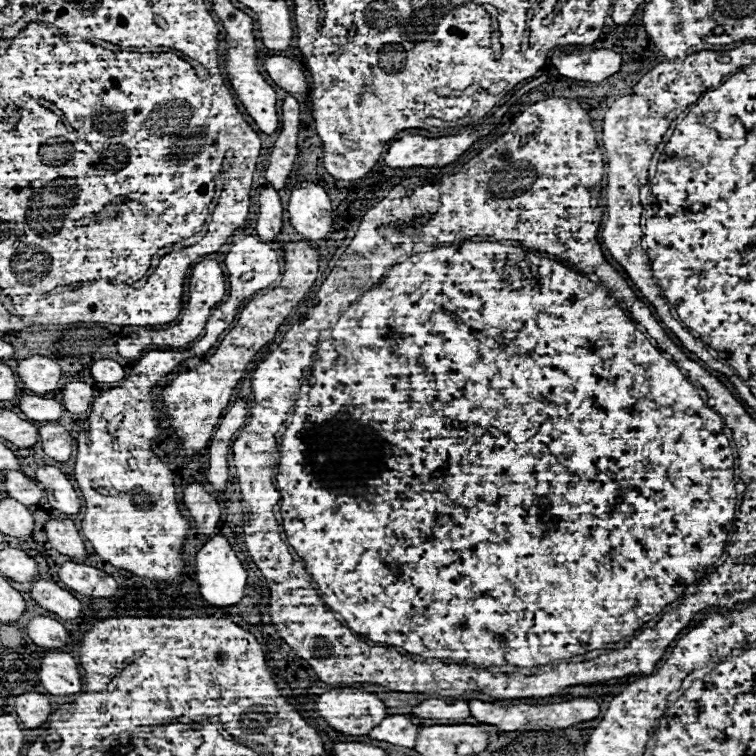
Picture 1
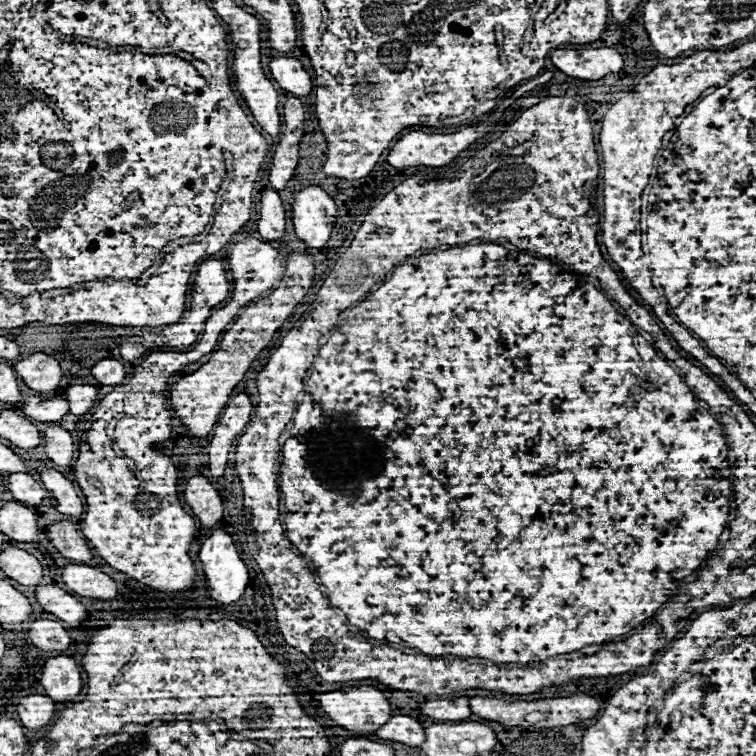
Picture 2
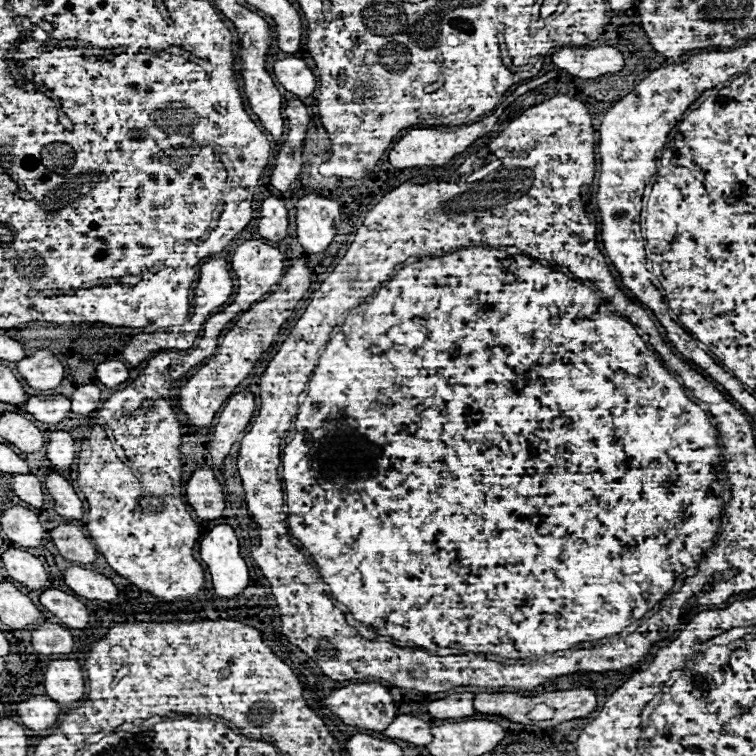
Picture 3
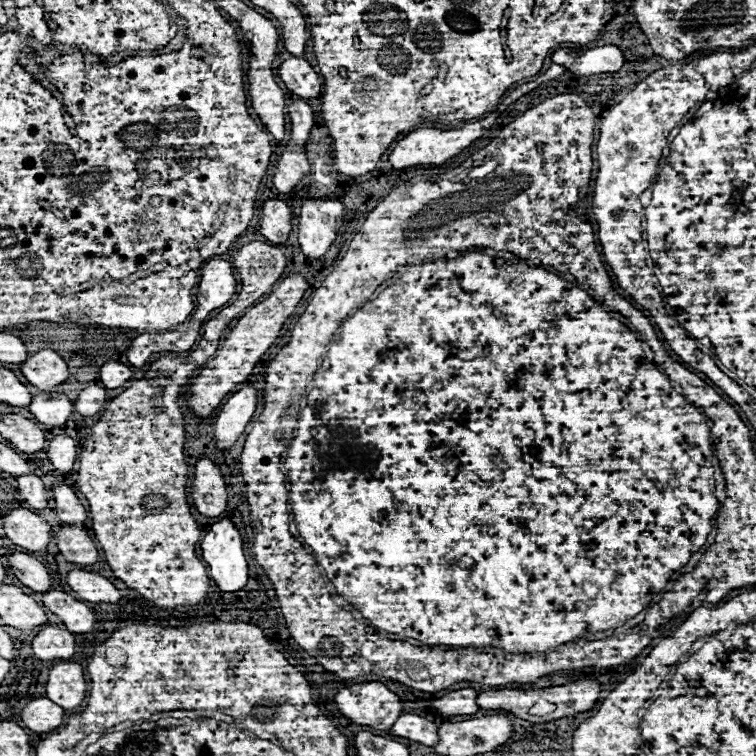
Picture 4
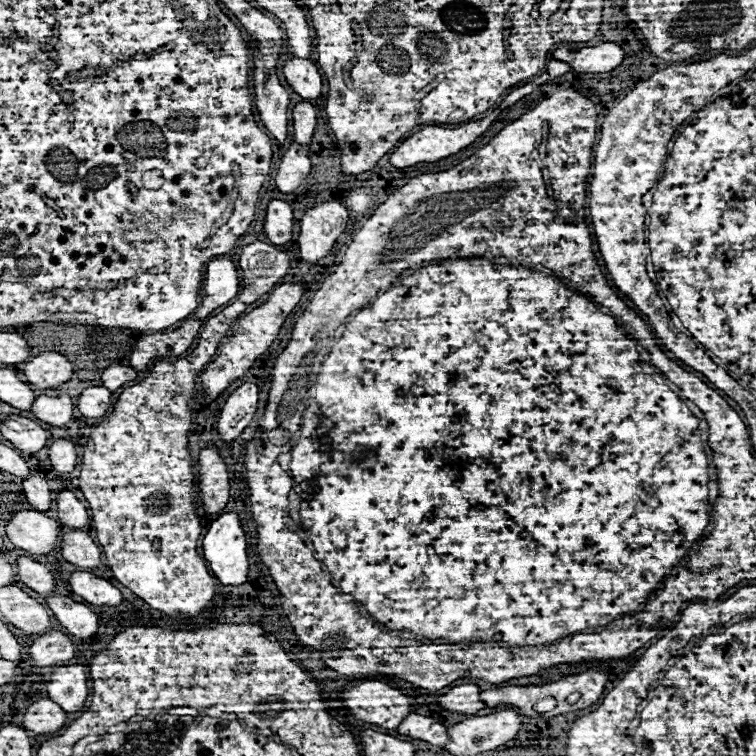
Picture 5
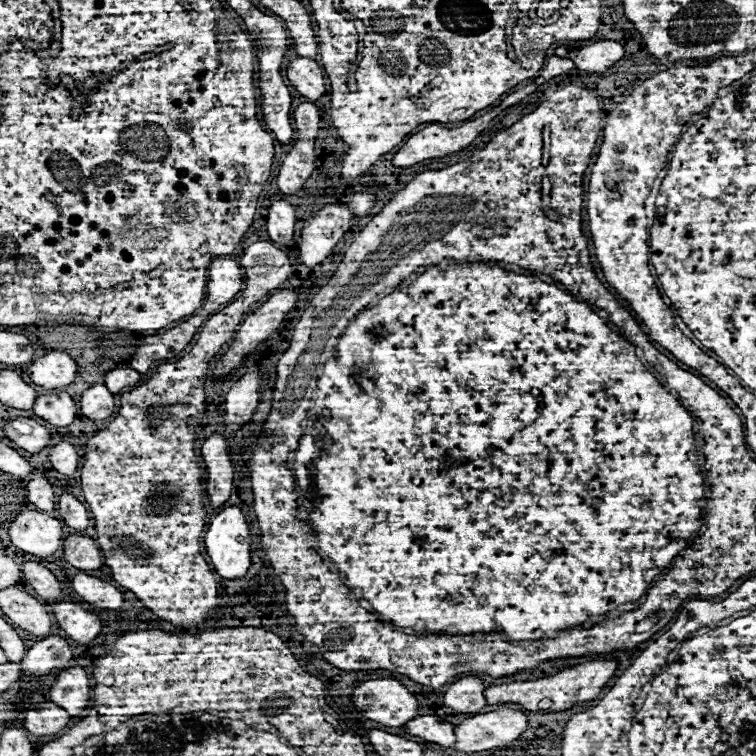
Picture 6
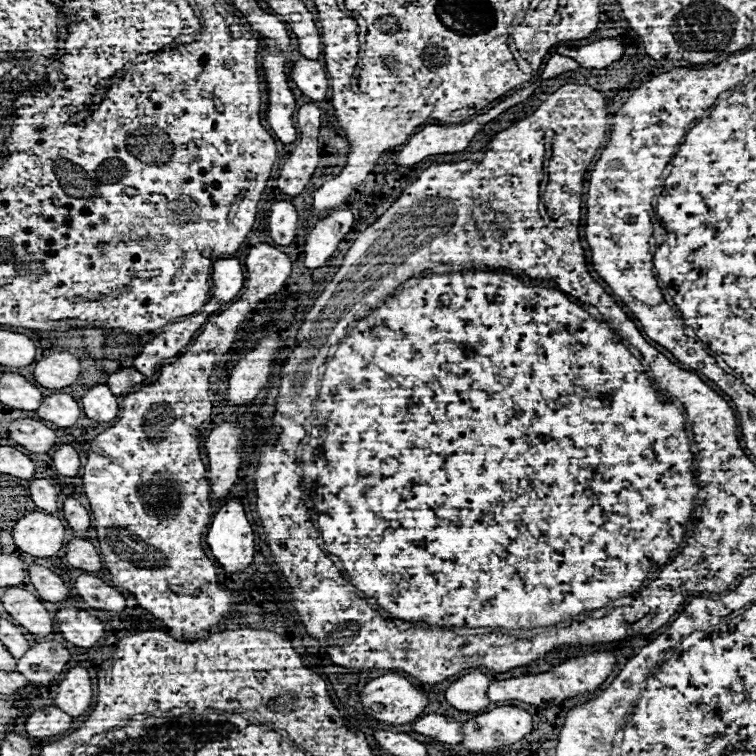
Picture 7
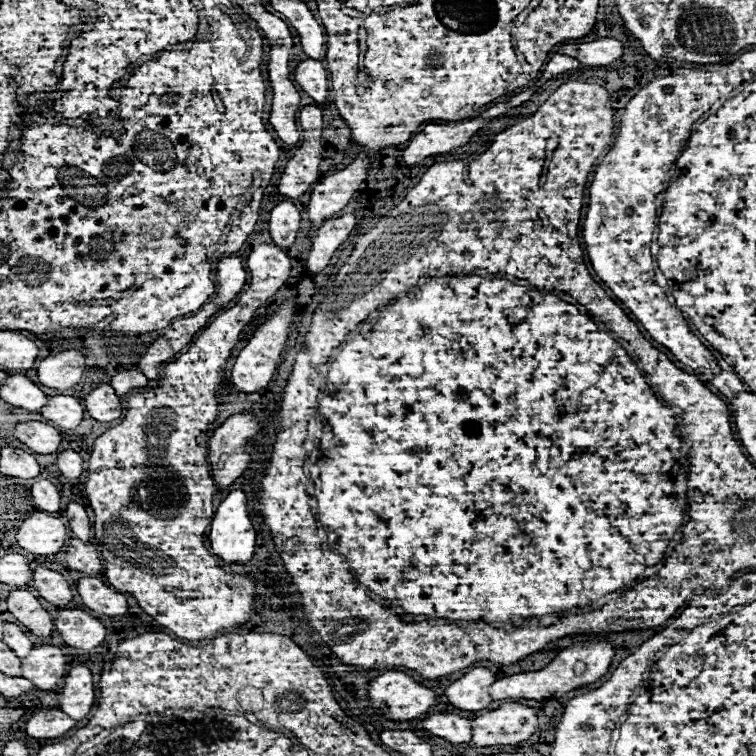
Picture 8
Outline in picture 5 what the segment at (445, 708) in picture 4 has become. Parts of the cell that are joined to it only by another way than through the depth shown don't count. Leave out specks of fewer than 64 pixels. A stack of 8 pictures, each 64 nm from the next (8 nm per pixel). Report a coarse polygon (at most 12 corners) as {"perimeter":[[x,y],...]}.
{"perimeter":[[462,684],[438,698],[438,706],[456,714],[484,708],[476,684]]}

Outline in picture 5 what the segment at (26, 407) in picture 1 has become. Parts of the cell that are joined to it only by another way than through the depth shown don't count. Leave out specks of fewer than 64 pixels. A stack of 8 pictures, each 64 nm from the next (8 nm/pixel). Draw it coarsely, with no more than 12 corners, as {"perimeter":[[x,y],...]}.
{"perimeter":[[40,394],[32,404],[38,420],[58,428],[72,420],[66,394]]}

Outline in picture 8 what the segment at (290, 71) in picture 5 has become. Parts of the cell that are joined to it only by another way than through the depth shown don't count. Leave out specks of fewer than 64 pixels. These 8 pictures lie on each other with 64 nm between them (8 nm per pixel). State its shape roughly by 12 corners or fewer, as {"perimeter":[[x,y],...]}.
{"perimeter":[[302,60],[298,86],[318,104],[328,98],[328,74],[320,60]]}

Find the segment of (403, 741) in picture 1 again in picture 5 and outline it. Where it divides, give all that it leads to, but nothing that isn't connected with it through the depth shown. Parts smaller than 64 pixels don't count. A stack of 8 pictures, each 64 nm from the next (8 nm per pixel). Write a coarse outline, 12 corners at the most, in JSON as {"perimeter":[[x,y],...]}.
{"perimeter":[[408,714],[396,732],[434,746],[448,742],[446,726],[436,718]]}

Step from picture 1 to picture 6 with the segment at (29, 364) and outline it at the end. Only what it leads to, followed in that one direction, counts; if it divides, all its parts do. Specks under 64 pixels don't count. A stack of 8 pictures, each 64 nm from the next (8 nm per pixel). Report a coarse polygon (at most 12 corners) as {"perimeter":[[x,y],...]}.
{"perimeter":[[50,352],[28,366],[32,384],[64,388],[76,378],[76,362]]}

